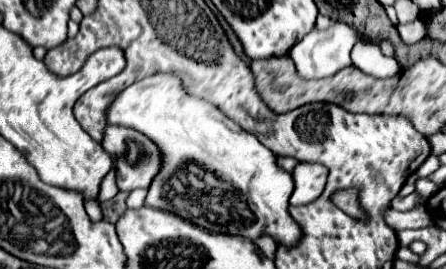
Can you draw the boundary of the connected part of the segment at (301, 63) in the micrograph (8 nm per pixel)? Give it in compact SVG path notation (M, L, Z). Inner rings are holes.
M332 23L324 31L312 29L290 51L290 57L292 57L294 65L296 65L298 77L302 77L302 79L324 79L324 77L332 77L334 73L338 73L346 65L352 65L350 51L352 51L352 47L354 47L356 41L358 41L358 33L352 27L348 27L346 23Z

